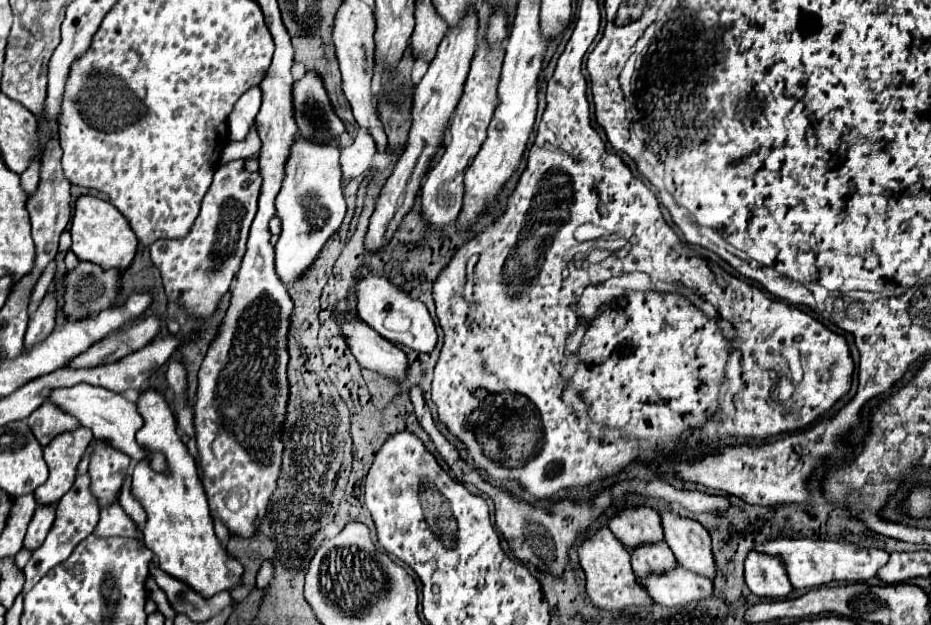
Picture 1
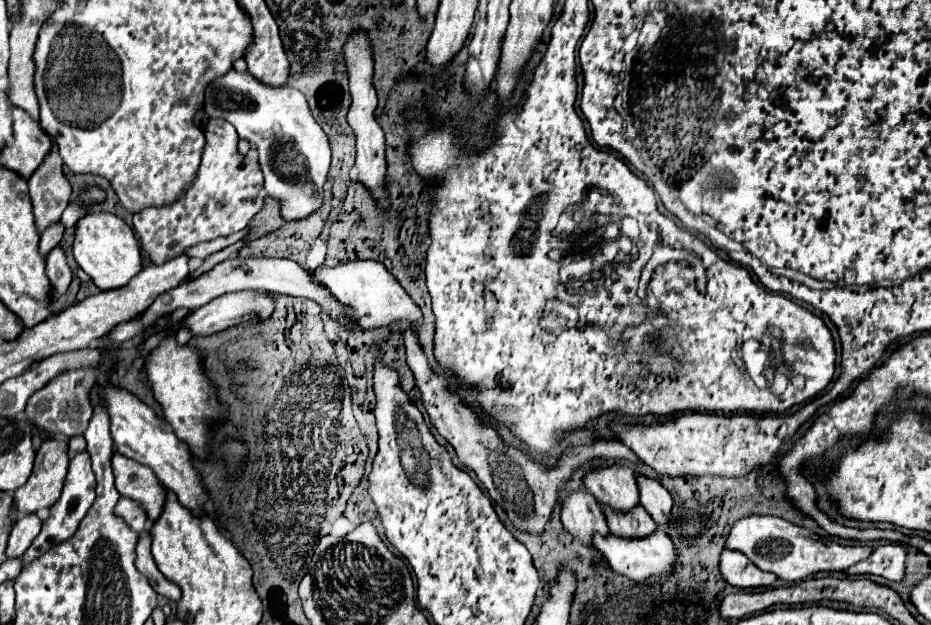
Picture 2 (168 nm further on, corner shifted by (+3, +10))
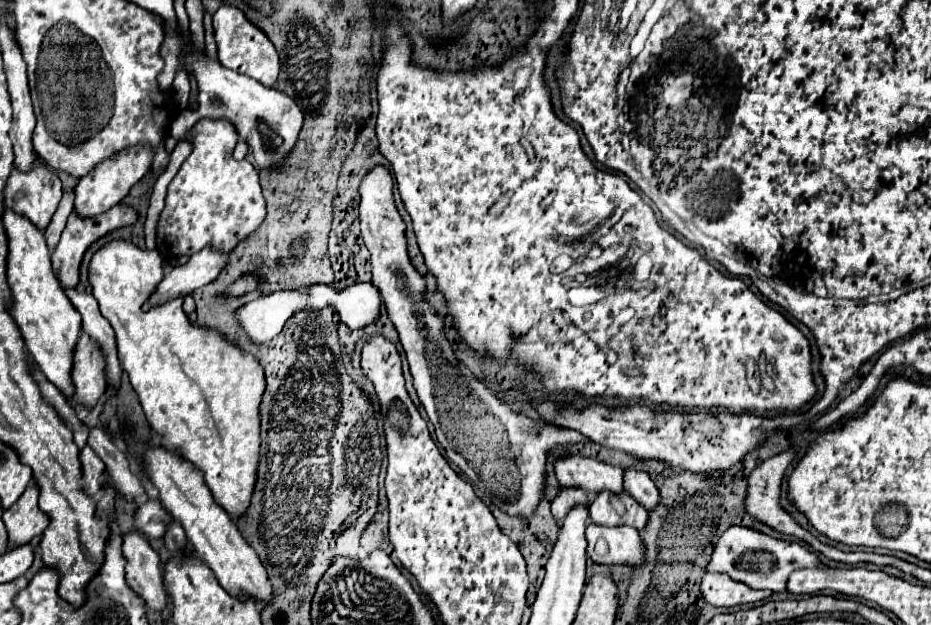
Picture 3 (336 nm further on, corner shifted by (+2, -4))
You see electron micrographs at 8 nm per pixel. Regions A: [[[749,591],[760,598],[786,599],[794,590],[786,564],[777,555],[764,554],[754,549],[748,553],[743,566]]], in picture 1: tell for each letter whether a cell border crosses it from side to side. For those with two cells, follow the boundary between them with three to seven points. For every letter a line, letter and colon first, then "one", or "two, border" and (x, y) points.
A: one

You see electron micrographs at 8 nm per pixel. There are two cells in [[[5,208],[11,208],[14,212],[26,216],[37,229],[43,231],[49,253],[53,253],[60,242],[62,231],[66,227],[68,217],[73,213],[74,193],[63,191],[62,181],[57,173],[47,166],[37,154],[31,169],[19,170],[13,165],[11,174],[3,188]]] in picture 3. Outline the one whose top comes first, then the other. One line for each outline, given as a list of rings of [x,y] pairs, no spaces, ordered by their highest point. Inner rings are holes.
[[[37,154],[31,169],[19,170],[13,165],[11,174],[5,182],[3,188],[5,208],[11,208],[14,212],[26,216],[37,229],[43,231],[48,226],[50,219],[59,206],[63,196],[63,185],[57,173],[47,166]]]
[[[73,192],[63,193],[56,212],[52,215],[46,229],[43,229],[49,253],[53,253],[56,245],[60,242],[60,237],[62,235],[62,231],[66,227],[68,217],[70,217],[70,214],[73,213],[74,197],[75,195]]]

